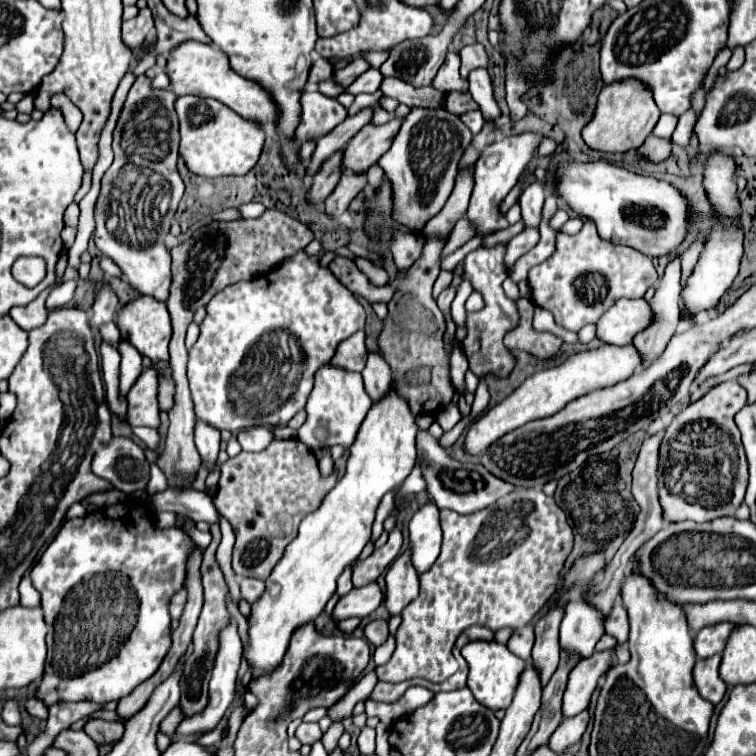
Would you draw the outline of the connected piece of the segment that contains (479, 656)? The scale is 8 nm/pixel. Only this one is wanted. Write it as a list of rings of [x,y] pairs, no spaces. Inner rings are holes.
[[[469,642],[463,650],[461,650],[463,658],[469,664],[469,678],[467,678],[467,686],[473,692],[475,700],[491,710],[505,710],[515,694],[515,686],[519,682],[519,674],[525,668],[525,662],[521,658],[517,658],[515,654],[511,654],[507,650],[505,644],[499,642]]]

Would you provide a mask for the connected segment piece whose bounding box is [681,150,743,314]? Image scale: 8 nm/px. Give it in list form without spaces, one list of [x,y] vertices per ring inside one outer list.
[[[721,150],[709,154],[709,158],[705,162],[705,172],[703,172],[703,176],[705,176],[703,186],[715,206],[715,214],[717,214],[719,222],[713,228],[709,242],[705,244],[705,250],[701,252],[701,258],[699,258],[695,270],[691,274],[691,278],[687,280],[687,288],[681,294],[687,312],[693,312],[693,314],[699,314],[703,310],[711,310],[713,306],[717,306],[719,298],[725,294],[725,290],[731,286],[731,282],[735,280],[735,276],[739,272],[743,242],[741,242],[741,228],[739,228],[739,198],[737,198],[737,184],[733,182],[733,172],[735,172],[733,156],[729,156]]]

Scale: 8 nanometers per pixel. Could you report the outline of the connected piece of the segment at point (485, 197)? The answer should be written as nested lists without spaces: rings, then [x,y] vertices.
[[[523,132],[523,134],[507,136],[507,138],[499,140],[499,142],[493,142],[493,146],[487,146],[481,152],[481,158],[477,160],[477,166],[475,166],[475,188],[473,188],[473,194],[471,194],[469,208],[467,208],[467,218],[477,226],[477,234],[503,230],[503,228],[509,226],[507,220],[501,218],[497,208],[499,208],[501,200],[507,196],[507,192],[519,180],[523,168],[533,158],[533,154],[539,148],[541,140],[543,140],[543,134]]]

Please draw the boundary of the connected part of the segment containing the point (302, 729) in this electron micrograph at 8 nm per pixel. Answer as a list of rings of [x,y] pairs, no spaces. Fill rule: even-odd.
[[[301,722],[295,736],[301,740],[301,744],[313,744],[315,740],[319,740],[323,736],[323,732],[317,722]]]

